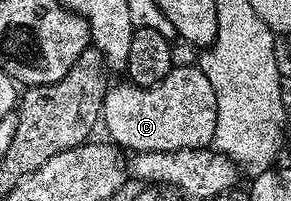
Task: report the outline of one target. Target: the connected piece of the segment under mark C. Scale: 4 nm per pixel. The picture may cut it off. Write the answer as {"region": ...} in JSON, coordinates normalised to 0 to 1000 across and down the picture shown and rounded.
{"region":[[[677,328],[656,338],[591,333],[584,368],[522,438],[478,438],[457,413],[423,408],[409,443],[375,478],[375,557],[395,572],[395,617],[368,637],[385,701],[450,766],[485,756],[605,756],[708,736],[735,701],[746,647],[746,468],[718,428],[718,388]]]}

